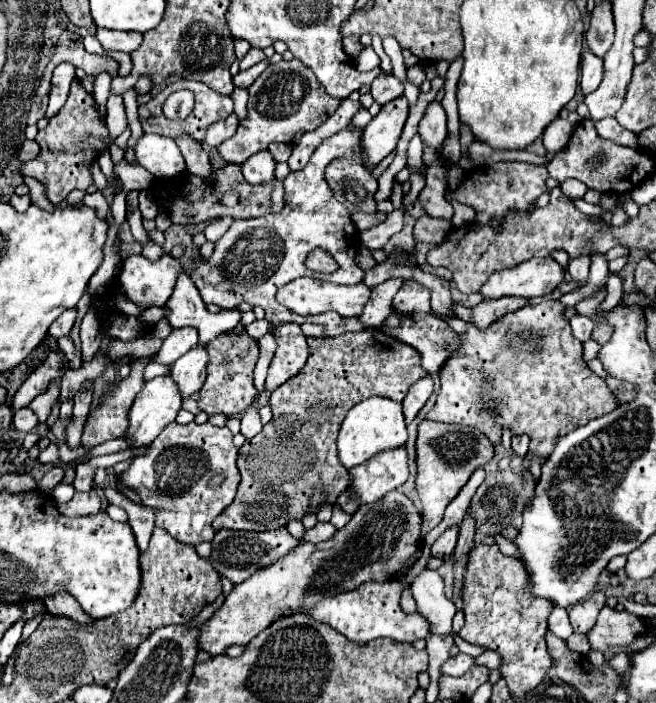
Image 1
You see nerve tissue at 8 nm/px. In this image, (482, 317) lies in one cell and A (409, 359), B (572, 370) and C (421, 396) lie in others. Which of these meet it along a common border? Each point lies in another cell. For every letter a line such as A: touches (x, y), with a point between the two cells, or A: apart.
A: apart
B: touches (486, 327)
C: apart

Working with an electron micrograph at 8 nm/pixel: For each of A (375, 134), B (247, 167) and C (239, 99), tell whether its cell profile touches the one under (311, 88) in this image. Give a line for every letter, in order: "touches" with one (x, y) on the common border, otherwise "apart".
A: apart
B: touches (252, 155)
C: touches (246, 106)

